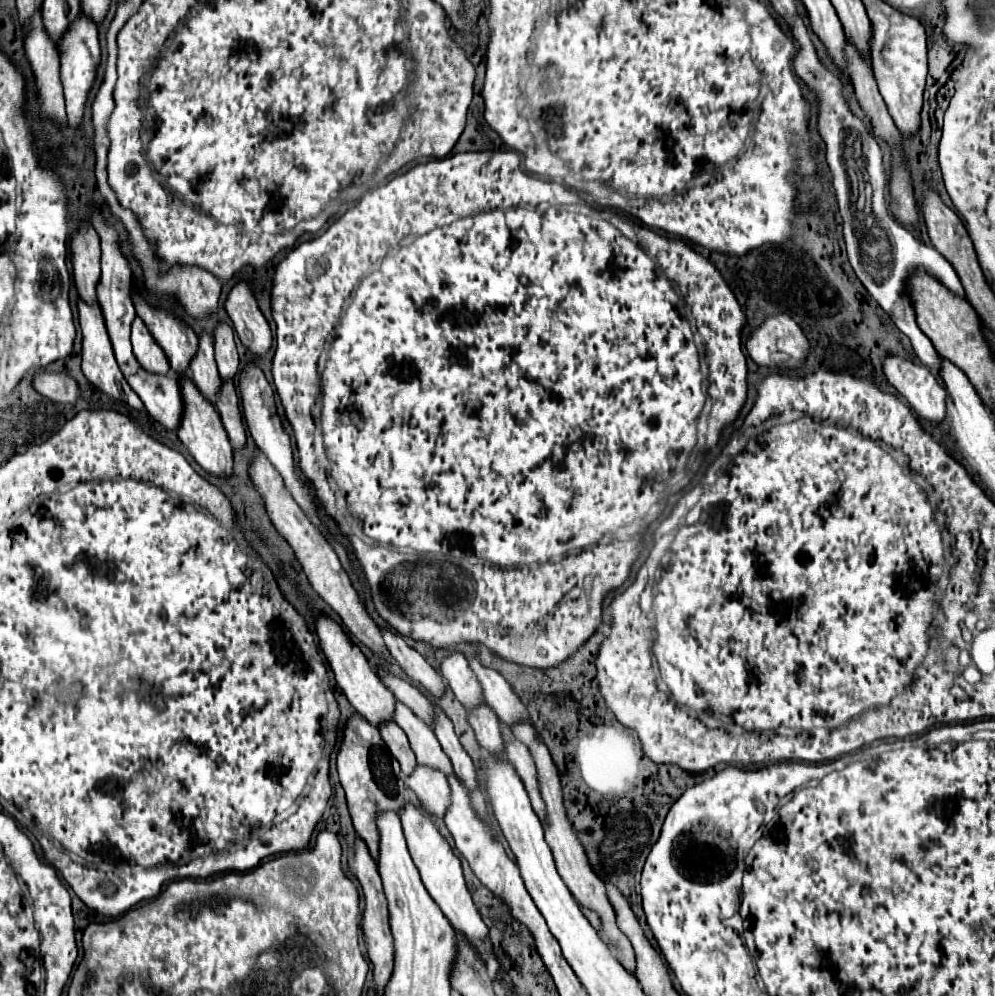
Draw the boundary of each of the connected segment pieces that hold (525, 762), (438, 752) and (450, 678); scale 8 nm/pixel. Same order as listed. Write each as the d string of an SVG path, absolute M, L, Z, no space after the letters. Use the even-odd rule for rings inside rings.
M500 721L500 729L502 729L504 743L506 743L508 763L516 769L518 777L524 783L524 789L528 791L528 797L530 797L530 803L532 803L534 813L544 823L544 819L546 819L546 803L542 801L542 795L540 795L538 773L536 773L536 767L534 767L534 757L530 755L530 749L512 735L512 731L510 731L510 727L506 723Z
M396 703L394 721L408 735L412 751L416 753L416 759L418 759L420 765L426 765L426 767L432 767L436 771L442 771L444 775L454 773L448 755L442 751L438 739L434 739L434 731L426 723L422 723L406 705Z
M452 651L448 657L444 657L440 663L440 673L444 675L444 679L448 681L456 699L464 707L474 709L484 701L480 681L476 679L474 671L470 669L470 665L462 653Z

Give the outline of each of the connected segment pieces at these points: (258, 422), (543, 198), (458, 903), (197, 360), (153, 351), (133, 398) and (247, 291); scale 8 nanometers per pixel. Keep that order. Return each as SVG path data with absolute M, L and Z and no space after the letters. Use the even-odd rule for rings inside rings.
M248 361L246 367L240 371L240 375L238 375L238 391L240 391L240 399L242 399L244 419L246 419L246 423L248 423L248 429L250 429L250 435L252 435L254 443L268 455L268 459L272 461L272 465L278 469L278 473L282 475L286 487L288 487L288 491L290 491L290 495L294 497L294 501L306 511L308 519L322 531L322 523L320 523L320 517L318 517L316 501L314 501L310 489L304 487L302 481L300 481L298 475L296 475L290 437L288 437L288 433L284 431L284 427L282 427L282 423L280 423L280 417L278 417L278 413L276 413L274 389L272 389L272 385L266 381L262 369L260 369L254 361Z
M504 144L504 149L500 149L500 150L502 150L502 151L466 151L466 153L456 153L456 155L450 155L450 157L444 157L444 159L430 159L430 161L426 161L426 163L418 163L418 165L414 165L414 167L412 167L412 169L408 169L408 171L406 171L406 173L402 173L402 175L396 175L396 177L394 177L394 179L392 179L392 181L390 181L390 183L386 183L386 185L382 185L382 187L376 187L376 189L374 189L374 191L368 191L368 193L366 193L366 195L364 195L364 197L362 197L362 199L360 199L360 203L358 203L358 205L354 205L354 207L352 207L352 209L348 209L348 211L346 211L346 213L344 213L344 215L342 215L342 217L338 217L338 219L336 219L336 221L334 221L334 223L330 223L330 227L328 227L328 229L326 229L326 231L324 231L324 233L322 233L322 235L320 235L320 237L314 237L314 239L310 239L310 241L304 241L304 243L300 243L300 245L298 245L298 247L294 247L294 249L292 249L292 251L288 251L288 255L286 255L286 257L284 257L284 259L282 259L282 261L280 261L280 265L278 265L278 267L276 267L276 273L274 273L274 279L272 279L272 293L270 293L270 307L274 307L274 309L272 309L272 317L274 317L274 323L276 323L276 349L274 349L274 357L272 357L272 375L274 375L274 385L276 385L276 391L278 391L278 395L280 395L280 401L282 401L282 407L284 407L284 413L286 413L286 419L288 419L288 421L290 421L290 425L292 425L292 429L294 429L294 437L296 437L296 445L298 445L298 465L300 465L300 469L302 469L302 473L304 473L304 475L306 475L306 477L308 477L308 481L309 481L309 482L310 482L310 483L311 483L311 485L312 485L312 487L313 487L313 489L314 489L314 495L316 495L316 499L317 499L317 500L318 500L318 501L319 501L319 506L320 506L320 508L321 508L321 510L322 510L322 511L323 511L323 512L322 512L322 513L323 513L323 514L324 514L324 515L325 515L325 516L327 516L327 517L329 517L329 518L330 518L330 519L333 519L333 520L334 520L334 521L336 521L336 523L338 523L338 525L339 525L339 527L340 527L340 531L341 531L341 534L342 534L342 535L343 535L343 536L346 536L346 537L348 537L348 541L350 541L350 545L352 545L352 549L354 549L354 555L356 555L356 559L358 559L358 563L360 563L360 569L362 569L362 573L364 573L364 579L366 579L366 583L368 583L368 587L370 587L370 597L372 597L372 603L374 603L374 609L376 609L376 613L378 613L378 615L380 615L380 617L382 617L382 619L384 619L384 621L386 621L386 623L388 623L388 625L390 625L390 627L392 627L392 629L394 629L394 631L396 631L396 633L400 633L400 635L404 635L404 637L412 637L412 639L416 639L416 641L424 641L424 643L428 643L428 645L430 645L430 647L432 647L432 649L448 649L448 651L450 651L450 649L456 649L456 645L460 645L460 643L462 643L462 641L464 641L464 643L478 643L478 645L484 645L484 647L488 647L488 649L490 649L490 653L492 653L492 655L494 655L494 657L498 657L498 659L504 659L504 661L508 661L508 663L516 663L516 665L522 665L522 667L534 667L534 669L550 669L550 667L556 667L556 665L560 665L560 663L564 663L564 661L566 661L566 659L570 659L570 657L574 657L574 653L576 653L576 651L578 651L578 649L580 649L580 647L582 647L582 645L584 645L584 643L586 643L586 641L588 641L588 639L590 639L590 637L592 637L592 635L594 635L594 633L596 633L596 629L598 629L598 627L600 627L600 625L602 625L602 603L604 603L604 597L606 597L606 595L608 595L608 593L610 593L610 591L614 591L614 589L618 589L618 587L620 587L620 585L624 585L624 581L626 581L626 579L628 579L628 575L630 575L630 569L632 569L632 565L634 565L634 561L636 561L636 559L638 559L638 555L640 555L640 552L641 552L641 550L642 550L642 547L643 547L643 543L642 543L642 540L643 540L643 536L644 536L644 534L645 534L645 533L646 533L646 531L647 531L647 530L648 530L648 527L649 527L649 525L650 525L650 524L651 524L651 523L652 523L652 522L653 522L653 520L652 520L652 519L653 519L653 516L654 516L654 514L655 514L655 515L662 515L662 513L663 513L663 512L662 512L662 511L660 511L660 509L659 509L659 503L660 503L660 501L661 501L661 503L662 503L662 501L666 501L666 499L667 499L667 497L668 497L668 496L671 496L671 495L673 495L673 494L676 494L676 493L679 493L679 492L680 492L680 491L681 491L681 490L682 490L682 489L684 489L684 488L685 488L685 487L686 487L686 486L687 486L687 485L689 485L689 484L690 484L690 483L691 483L691 480L692 480L692 478L693 478L693 475L694 475L694 474L695 474L695 473L696 473L696 472L697 472L697 471L698 471L698 470L699 470L699 469L700 469L700 468L701 468L701 467L702 467L702 465L703 465L703 462L704 462L704 459L703 459L703 455L704 455L704 453L705 453L705 452L706 452L706 451L707 451L707 450L708 450L708 449L709 449L709 448L712 448L712 447L714 447L714 446L715 446L715 445L716 445L716 444L717 444L717 443L718 443L718 441L719 441L719 435L722 435L722 431L724 431L724 427L726 427L726 425L730 425L730 423L734 423L734 421L736 421L736 419L738 419L738 415L740 415L740 409L742 409L742 407L744 407L744 403L746 403L746 397L748 397L748 379L746 379L746 377L748 377L748 367L746 367L746 357L744 357L744 353L742 353L742 339L740 339L740 337L742 337L742 329L744 329L744 325L746 325L746 315L744 315L744 311L742 311L742 307L740 307L740 303L738 303L738 299L736 299L736 295L734 295L734 291L732 291L732 289L730 289L730 285L728 285L728 283L726 283L726 279L724 279L724 277L722 277L722 275L720 275L720 271L718 271L718 269L716 269L716 267L714 267L714 265L712 265L712 263L710 263L710 261L708 261L708 259L706 259L706 257L704 257L704 255L700 255L700 253L698 253L698 251L694 251L694 249L692 249L692 247L690 247L690 245L688 245L688 243L686 243L686 241L682 241L682 239L679 239L679 238L673 238L673 239L671 239L671 238L668 238L668 237L666 237L666 236L665 236L665 235L660 235L660 234L658 234L658 233L657 233L657 232L655 232L655 231L653 231L653 230L651 230L651 229L650 229L650 228L647 228L647 227L644 227L644 226L643 226L643 225L642 225L642 224L640 224L640 223L639 223L639 224L638 224L638 223L637 223L637 222L636 222L636 221L635 221L635 220L633 220L633 219L631 219L631 220L630 220L630 218L629 218L629 217L628 217L628 216L626 216L626 215L623 215L623 216L622 216L622 215L621 215L621 214L619 214L619 213L617 213L617 212L616 212L616 211L614 211L614 210L611 210L611 209L597 209L597 208L594 208L594 207L593 207L593 217L592 217L592 215L584 215L584 213L576 213L576 211L572 211L572 209L568 209L568 207L564 207L564 205L568 205L568 203L580 203L580 205L582 205L582 199L580 199L580 197L578 197L578 195L576 195L576 193L574 193L574 191L573 191L573 190L571 190L571 189L570 189L570 188L569 188L569 187L565 187L565 186L564 186L564 185L563 185L563 184L561 184L561 180L560 180L560 181L559 181L559 180L558 180L558 179L550 179L550 180L549 180L549 179L547 179L547 178L545 178L545 177L541 177L541 176L539 176L539 174L535 174L535 173L530 173L530 172L528 172L528 171L527 171L527 170L526 170L526 169L525 169L525 167L524 167L524 165L523 165L523 160L522 160L522 154L521 154L521 153L519 153L519 152L518 152L518 151L512 151L512 150L514 150L514 149L511 149L511 148L509 148L509 147L507 147L507 146L506 146L506 145L505 145L505 144ZM540 203L550 203L550 207L548 207L548 209L546 209L546 211L540 211L540 209L538 209L538 205L540 205ZM680 295L686 295L686 299L690 299L690 311L694 311L694 319L696 319L696 323L698 323L698 331L700 331L700 335L702 335L702 337L704 337L704 339L706 339L706 341L704 341L704 343L706 343L706 363L708 363L708 367L710 367L710 387L708 387L708 393L710 393L710 397L712 397L712 399L714 399L714 403L713 403L713 402L712 402L712 400L711 400L711 399L710 399L710 397L708 397L708 398L707 398L707 400L706 400L706 393L704 393L704 391L702 391L702 379L704 379L704 375L702 375L702 371L700 371L700 353L698 353L698 371L696 371L696 369L694 369L694 365L690 365L690 363L688 363L688 347L684 347L684 343L680 343L680 341L682 341L682 339L680 339L680 331L682 331L682 327L690 327L690 321L688 321L688 319L686 319L686 303L684 303L684 299L682 299L682 297L680 297ZM342 311L344 311L344 315L342 315L342 319L340 319L340 325L338 325L338 329L336 329L336 335L334 335L334 341L332 341L332 343L330 343L330 347L328 347L328 359L327 359L327 362L326 362L326 364L327 364L327 366L326 366L326 367L330 367L330 365L328 365L328 364L330 364L330 363L332 363L332 371L329 371L329 370L327 370L327 371L326 371L326 373L327 373L327 374L326 374L326 375L327 375L327 376L326 376L326 377L327 377L327 379L326 379L326 384L327 384L327 389L329 389L329 390L328 390L328 391L324 391L324 387L322 387L322 375L318 375L318 357L320 357L320 355L322 355L322 353L324 353L324 349L326 349L326 345L328 345L328 341L330 341L330 338L331 338L331 337L330 337L330 335L332 335L332 334L333 334L333 331L334 331L334 325L336 325L336 323L338 323L338 315L340 315L340 313L342 313ZM440 551L442 551L442 553L444 553L444 555L448 555L448 553L450 553L450 555L452 555L452 553L456 553L456 551L458 551L458 553L462 553L462 555L464 555L464 559L468 559L468 557L471 557L471 558L470 558L470 559L469 559L469 561L470 561L470 564L471 564L471 565L472 565L472 567L471 567L471 568L470 568L470 569L469 569L469 570L468 570L468 569L465 569L465 568L464 568L464 567L460 567L460 565L458 565L458 563L452 563L452 559L448 559L448 557L444 557L444 555L442 555L442 553L440 553Z
M406 803L406 807L400 811L400 819L402 819L402 827L404 827L404 835L406 835L410 855L414 859L414 865L420 871L422 883L426 885L428 893L434 897L434 901L440 905L440 909L448 917L450 925L458 933L466 935L466 939L472 941L472 943L474 943L474 939L478 939L478 943L480 943L478 953L482 955L484 961L488 961L490 957L494 957L492 955L492 945L488 941L488 927L480 919L480 913L476 911L476 907L472 903L472 897L470 897L470 893L466 889L460 859L452 853L450 845L438 833L438 829L436 829L434 821L430 819L430 815L424 815L424 811L418 811L412 803Z
M200 333L198 341L198 351L190 361L190 377L202 391L202 395L210 401L214 401L214 395L220 389L220 375L214 359L214 349L212 349L212 337L208 333Z
M140 317L132 321L132 347L136 359L142 363L142 367L146 367L146 371L154 371L154 373L170 371L166 353L162 351L162 347L158 347L156 339L150 335L150 329Z
M78 299L78 321L80 321L80 329L82 329L82 371L86 375L88 381L92 381L98 389L102 389L104 393L112 395L118 401L124 401L130 409L142 411L142 401L138 399L138 395L132 391L132 387L126 383L116 359L114 359L114 351L112 351L112 343L106 331L106 323L104 323L104 315L98 303L90 305L82 299Z
M240 281L232 287L228 299L224 301L224 309L246 349L250 349L254 355L262 355L270 349L272 333L268 321L258 309L250 281Z

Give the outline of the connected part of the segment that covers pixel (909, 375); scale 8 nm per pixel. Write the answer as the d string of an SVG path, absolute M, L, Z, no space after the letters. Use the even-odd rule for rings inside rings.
M890 355L884 359L884 373L920 419L940 425L946 417L946 391L928 367Z

